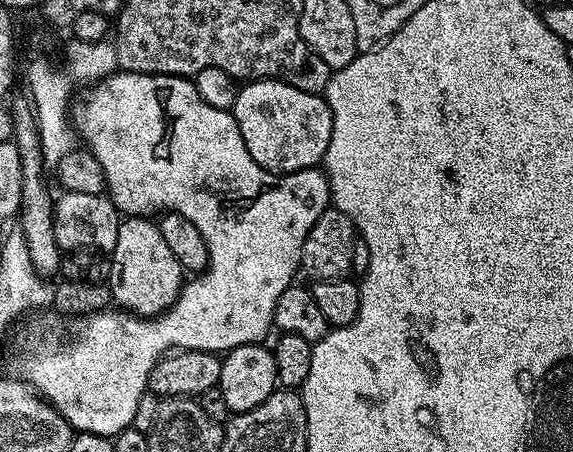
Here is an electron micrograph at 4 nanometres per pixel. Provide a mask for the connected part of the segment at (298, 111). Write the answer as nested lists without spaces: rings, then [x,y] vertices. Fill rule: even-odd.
[[[250,79],[239,88],[232,112],[236,123],[240,127],[240,135],[244,135],[244,147],[248,147],[248,155],[252,155],[252,159],[256,159],[256,163],[260,163],[260,167],[264,167],[270,173],[295,173],[301,169],[313,169],[325,158],[328,151],[328,143],[332,139],[332,119],[334,118],[325,96],[309,93],[308,91],[300,91],[296,87],[277,79]]]

